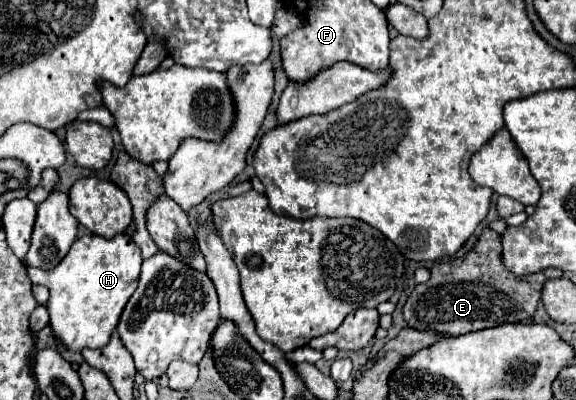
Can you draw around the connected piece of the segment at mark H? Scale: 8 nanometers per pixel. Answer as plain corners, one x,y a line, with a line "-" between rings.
119,234
111,240
101,238
101,236
81,236
73,242
69,254
59,262
59,266
55,266
49,272
43,272
39,268
29,268
29,278
33,284
43,284
49,288
51,298
47,302
47,310
51,316
51,328
55,332
55,336
69,348
69,350
77,350
81,352
83,348
101,348
103,344
109,342
111,332
117,326
117,320
127,304
127,300
131,298
131,294
137,290
137,282
139,282
139,270
141,270
141,252
139,246
131,240
131,236
127,234

